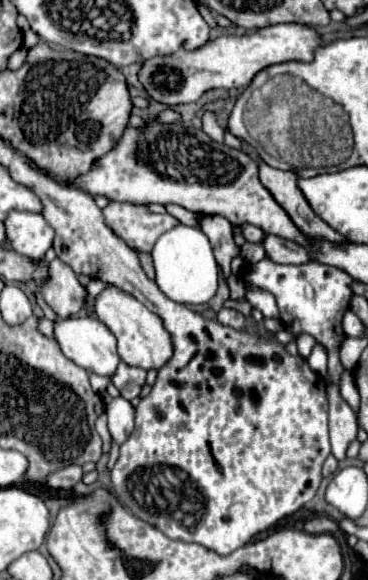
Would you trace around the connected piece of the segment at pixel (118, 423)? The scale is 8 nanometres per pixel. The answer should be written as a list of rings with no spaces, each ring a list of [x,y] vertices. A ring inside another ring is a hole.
[[[119,395],[111,403],[107,403],[105,411],[109,417],[109,433],[111,433],[113,441],[117,441],[121,445],[131,435],[131,431],[135,427],[135,421],[133,421],[135,409],[127,399],[123,399]]]

